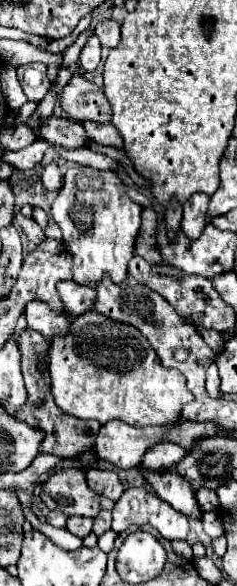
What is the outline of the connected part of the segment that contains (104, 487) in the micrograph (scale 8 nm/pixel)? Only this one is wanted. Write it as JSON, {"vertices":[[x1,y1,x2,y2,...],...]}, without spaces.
{"vertices":[[87,469,87,483,89,487,99,493,101,497,111,499,113,503,119,501,123,495,125,487,115,471,105,471,105,469]]}

